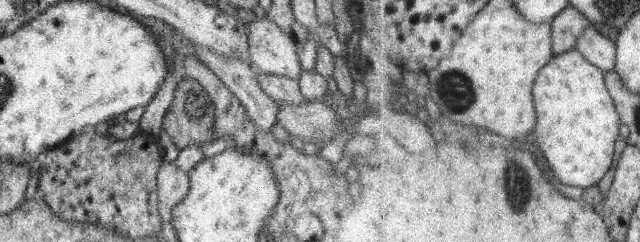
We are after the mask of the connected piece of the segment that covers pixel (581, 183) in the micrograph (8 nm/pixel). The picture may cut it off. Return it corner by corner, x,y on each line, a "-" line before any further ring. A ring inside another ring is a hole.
577,48
555,56
535,84
539,125
534,131
560,180
582,188
601,183
615,165
617,141
624,121
607,83
607,70
589,61

